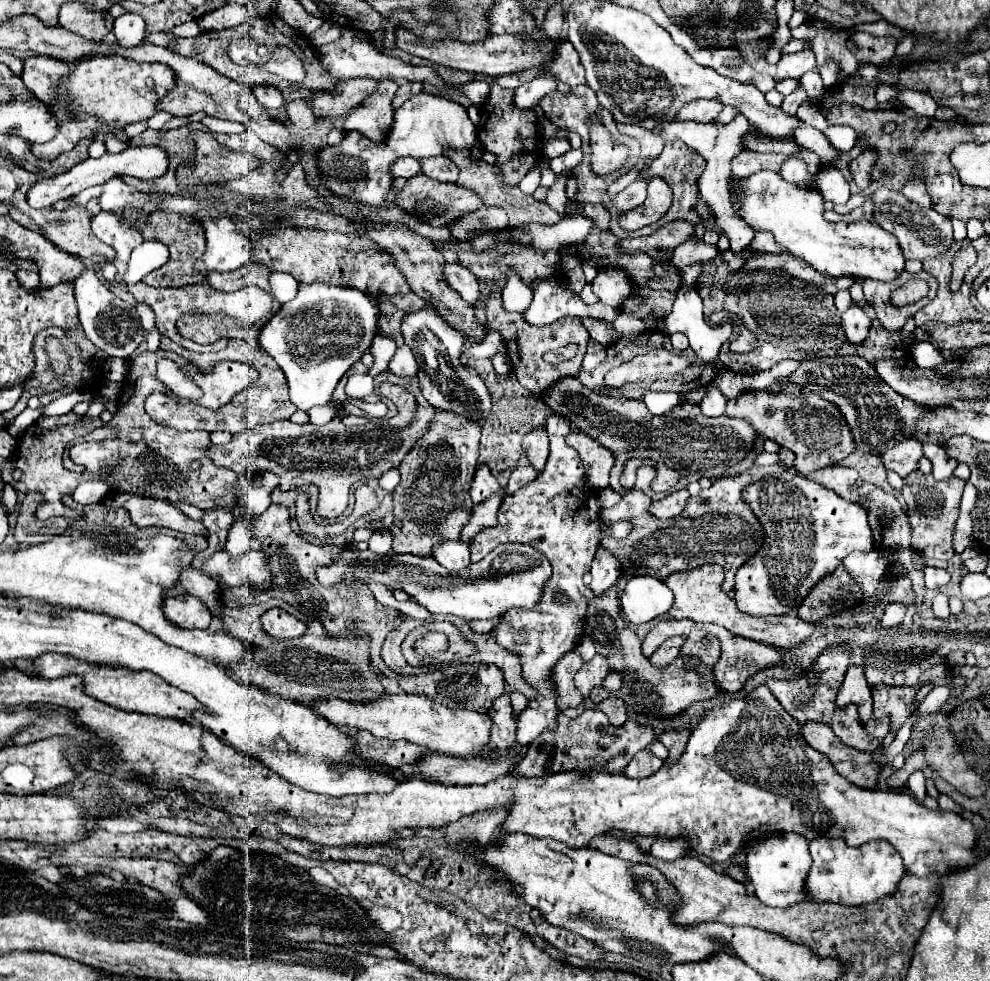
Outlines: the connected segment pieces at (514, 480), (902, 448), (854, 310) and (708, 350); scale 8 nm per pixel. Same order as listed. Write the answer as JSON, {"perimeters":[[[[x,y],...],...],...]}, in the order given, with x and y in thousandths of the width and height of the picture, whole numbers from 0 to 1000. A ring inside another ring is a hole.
{"perimeters":[[[[522,477],[522,479],[518,479],[518,483],[514,487],[514,493],[512,493],[512,504],[518,504],[524,497],[532,495],[534,491],[538,491],[542,487],[542,483],[544,481],[540,477]]],[[[912,446],[900,459],[892,463],[892,473],[898,479],[904,479],[910,487],[926,479],[926,471],[932,465],[930,451],[926,446]]],[[[860,308],[860,314],[852,320],[849,334],[860,351],[870,351],[878,340],[880,326],[874,322],[874,318],[864,308]]],[[[700,292],[688,294],[684,298],[680,318],[670,326],[670,330],[674,332],[674,340],[690,338],[696,345],[696,351],[710,373],[720,373],[722,377],[726,375],[724,363],[728,353],[738,345],[740,332],[738,330],[716,332],[710,324],[708,302]]]]}

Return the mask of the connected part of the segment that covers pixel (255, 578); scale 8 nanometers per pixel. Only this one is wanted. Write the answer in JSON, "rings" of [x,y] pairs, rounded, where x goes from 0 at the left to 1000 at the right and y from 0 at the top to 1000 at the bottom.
{"rings":[[[227,561],[215,565],[213,571],[207,573],[205,585],[221,587],[221,595],[227,599],[245,597],[254,593],[256,597],[270,599],[274,595],[274,583],[270,575],[270,567],[264,561],[252,561],[245,569],[235,571]]]}

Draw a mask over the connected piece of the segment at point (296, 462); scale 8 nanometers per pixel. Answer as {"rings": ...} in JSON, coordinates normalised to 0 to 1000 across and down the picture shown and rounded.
{"rings":[[[421,385],[405,387],[413,400],[421,406],[423,418],[417,432],[409,436],[399,434],[383,434],[383,432],[369,432],[369,434],[346,434],[342,428],[334,428],[328,434],[316,432],[296,432],[292,428],[282,428],[274,432],[264,432],[249,436],[233,446],[231,453],[213,455],[213,471],[223,477],[239,479],[241,473],[258,483],[258,481],[278,481],[284,487],[284,499],[298,499],[304,493],[318,493],[324,497],[324,504],[332,504],[336,508],[336,528],[342,526],[348,516],[344,512],[351,510],[353,497],[369,487],[383,489],[391,479],[401,477],[407,465],[417,457],[419,449],[423,449],[431,438],[439,424],[439,416],[427,406]]]}

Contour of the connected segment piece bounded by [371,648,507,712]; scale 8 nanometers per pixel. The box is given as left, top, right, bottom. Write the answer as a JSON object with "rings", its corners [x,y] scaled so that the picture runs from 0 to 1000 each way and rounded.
{"rings":[[[381,661],[375,665],[375,679],[393,691],[399,691],[409,705],[431,709],[431,712],[439,714],[441,718],[447,718],[454,722],[474,722],[480,726],[494,726],[494,722],[498,720],[498,714],[512,707],[510,691],[506,689],[506,681],[500,677],[470,677],[470,679],[462,679],[462,681],[452,681],[452,683],[443,683],[443,685],[435,685],[435,687],[409,691],[409,689],[395,685],[389,679],[389,675],[383,669],[383,661]]]}

